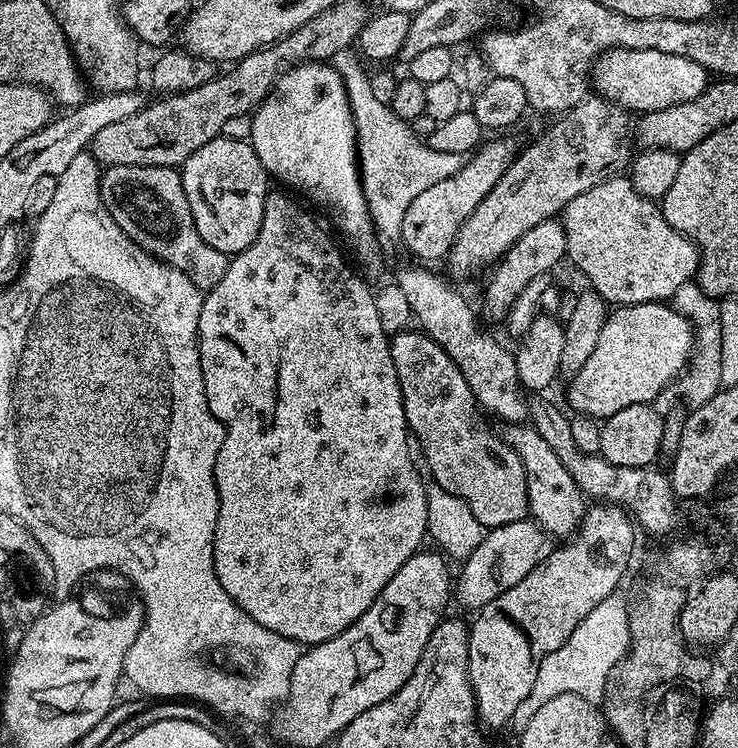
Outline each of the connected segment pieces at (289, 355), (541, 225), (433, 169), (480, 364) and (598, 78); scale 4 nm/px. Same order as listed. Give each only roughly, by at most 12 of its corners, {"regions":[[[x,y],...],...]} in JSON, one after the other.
{"regions":[[[295,195],[207,289],[222,590],[311,646],[428,536],[373,289]],[[559,219],[526,230],[491,269],[485,310],[503,317],[567,250]],[[352,48],[330,63],[352,107],[360,185],[381,237],[465,157],[434,150],[370,91]],[[413,265],[394,280],[477,405],[506,424],[528,403],[515,355],[467,300]],[[612,48],[591,87],[636,114],[690,102],[710,83],[682,54]]]}

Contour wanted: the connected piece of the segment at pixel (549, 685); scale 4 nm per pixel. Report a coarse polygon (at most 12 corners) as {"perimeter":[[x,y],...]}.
{"perimeter":[[612,592],[538,666],[514,710],[522,730],[558,694],[603,698],[627,654],[627,602]]}

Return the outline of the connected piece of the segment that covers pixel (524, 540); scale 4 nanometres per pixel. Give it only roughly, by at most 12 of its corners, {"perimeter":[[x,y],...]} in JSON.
{"perimeter":[[525,518],[485,531],[463,557],[454,600],[479,610],[546,559]]}

